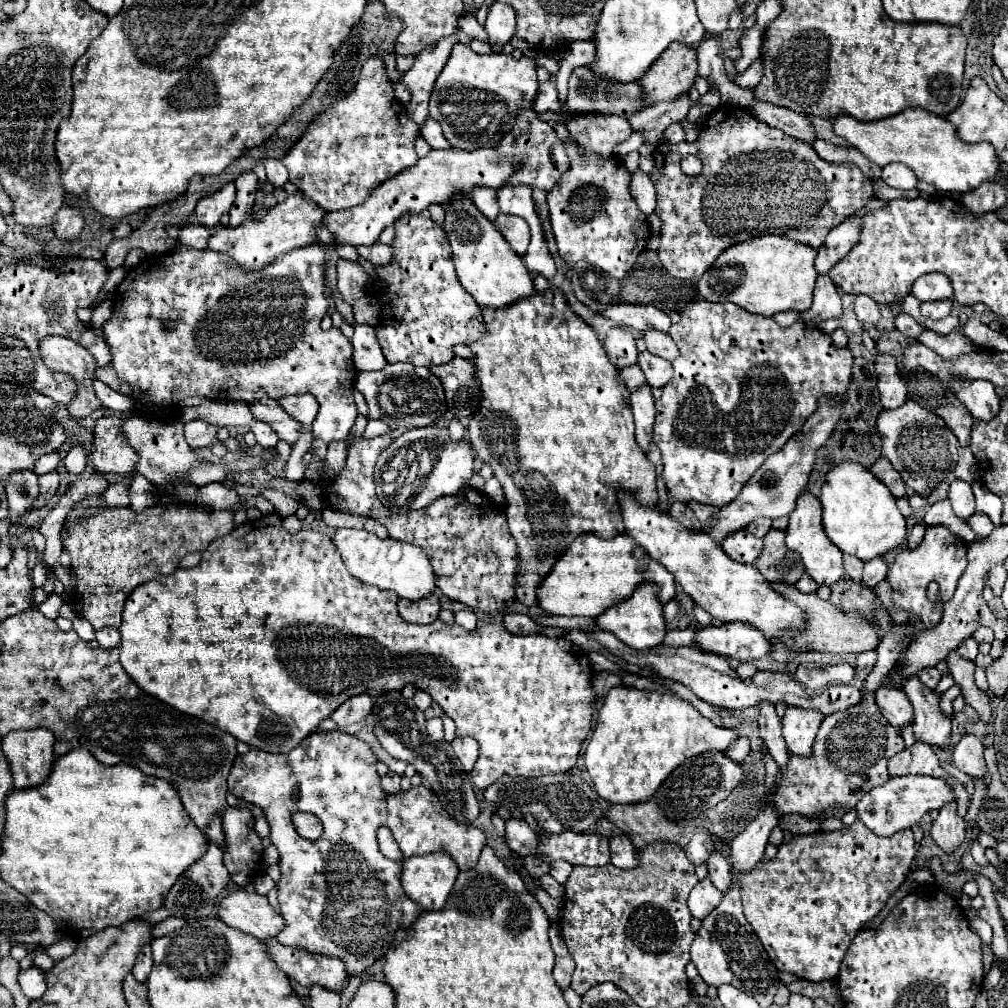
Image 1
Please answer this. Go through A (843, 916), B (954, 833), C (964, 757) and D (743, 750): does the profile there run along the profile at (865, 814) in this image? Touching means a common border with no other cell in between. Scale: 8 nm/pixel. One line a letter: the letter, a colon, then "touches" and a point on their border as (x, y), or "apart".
A: touches (876, 833)
B: touches (947, 804)
C: apart
D: apart

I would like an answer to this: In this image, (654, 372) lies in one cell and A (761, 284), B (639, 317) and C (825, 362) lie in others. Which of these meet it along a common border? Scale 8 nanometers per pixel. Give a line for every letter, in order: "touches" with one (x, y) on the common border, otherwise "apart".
A: apart
B: apart
C: touches (672, 374)

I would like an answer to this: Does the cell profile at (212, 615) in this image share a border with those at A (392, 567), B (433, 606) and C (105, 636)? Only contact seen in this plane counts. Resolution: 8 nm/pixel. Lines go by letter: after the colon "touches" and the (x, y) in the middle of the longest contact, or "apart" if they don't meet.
A: touches (357, 578)
B: touches (409, 622)
C: touches (120, 637)

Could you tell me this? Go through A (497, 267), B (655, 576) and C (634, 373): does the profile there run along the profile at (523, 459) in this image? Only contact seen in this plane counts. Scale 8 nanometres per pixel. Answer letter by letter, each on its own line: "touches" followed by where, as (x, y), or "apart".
A: touches (509, 304)
B: touches (563, 554)
C: touches (622, 381)

